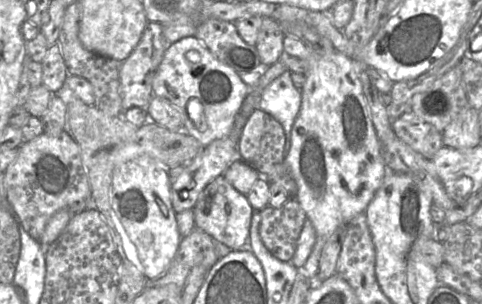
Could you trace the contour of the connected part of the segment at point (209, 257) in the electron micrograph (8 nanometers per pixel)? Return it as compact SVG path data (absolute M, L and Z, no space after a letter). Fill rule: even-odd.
M194 228L188 236L181 239L167 271L157 278L149 279L145 288L163 287L169 284L183 288L194 266L201 264L210 270L220 259L216 252L215 242L219 241L206 232Z

